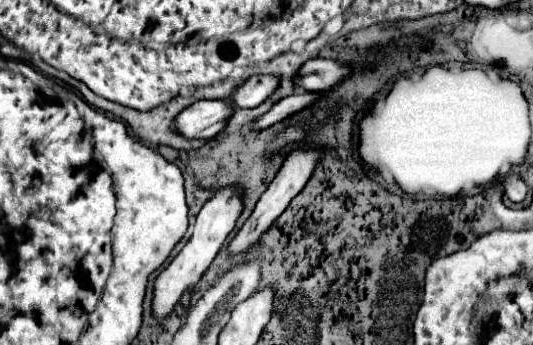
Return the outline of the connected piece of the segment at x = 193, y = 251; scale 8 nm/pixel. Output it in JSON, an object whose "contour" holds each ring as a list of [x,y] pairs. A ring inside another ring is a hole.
{"contour":[[[226,188],[220,190],[214,198],[210,198],[200,214],[196,216],[196,224],[194,224],[194,234],[188,240],[188,244],[182,248],[182,252],[168,264],[168,268],[164,268],[160,272],[160,276],[154,280],[154,294],[152,294],[152,316],[156,322],[166,320],[172,310],[176,308],[176,304],[180,302],[182,294],[190,288],[196,286],[198,280],[202,278],[202,274],[208,270],[210,262],[214,260],[214,256],[218,254],[220,246],[224,244],[226,236],[234,230],[236,226],[236,218],[242,212],[242,202],[240,202],[240,192]]]}

